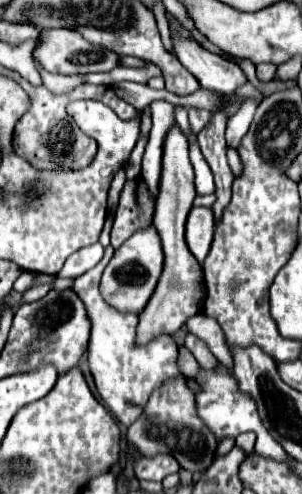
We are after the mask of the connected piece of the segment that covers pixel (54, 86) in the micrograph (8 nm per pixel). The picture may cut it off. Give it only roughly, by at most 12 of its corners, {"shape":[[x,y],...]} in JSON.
{"shape":[[37,65],[43,85],[53,93],[69,93],[85,79],[81,75],[51,75]]}

